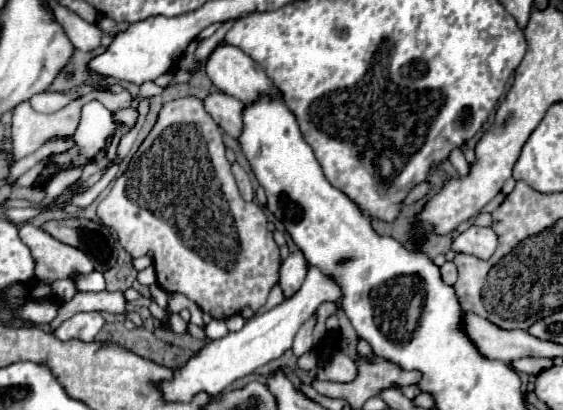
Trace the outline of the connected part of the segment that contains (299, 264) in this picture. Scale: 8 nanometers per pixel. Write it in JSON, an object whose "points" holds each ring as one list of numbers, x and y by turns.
{"points":[[293,252,289,254,287,260,283,260,281,268,279,268,279,286,285,294,285,298,289,298,291,294,295,294,307,274,307,262,305,256,301,252]]}

